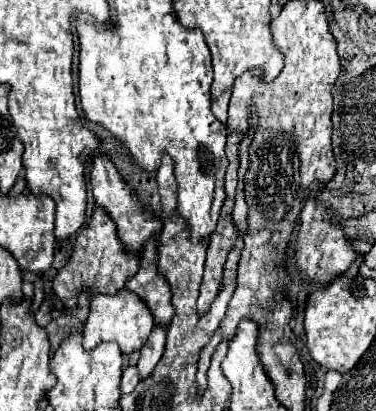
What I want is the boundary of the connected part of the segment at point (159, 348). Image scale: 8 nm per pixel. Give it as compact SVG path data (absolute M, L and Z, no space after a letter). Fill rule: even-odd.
M155 324L147 342L141 348L141 358L137 364L141 378L147 378L153 372L153 368L163 356L163 348L165 348L165 328L161 328L161 324Z

